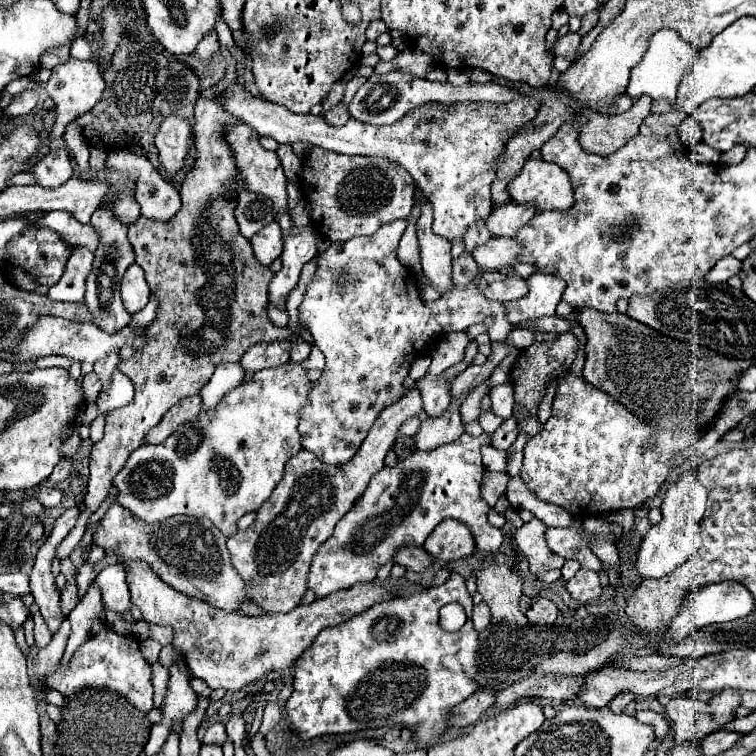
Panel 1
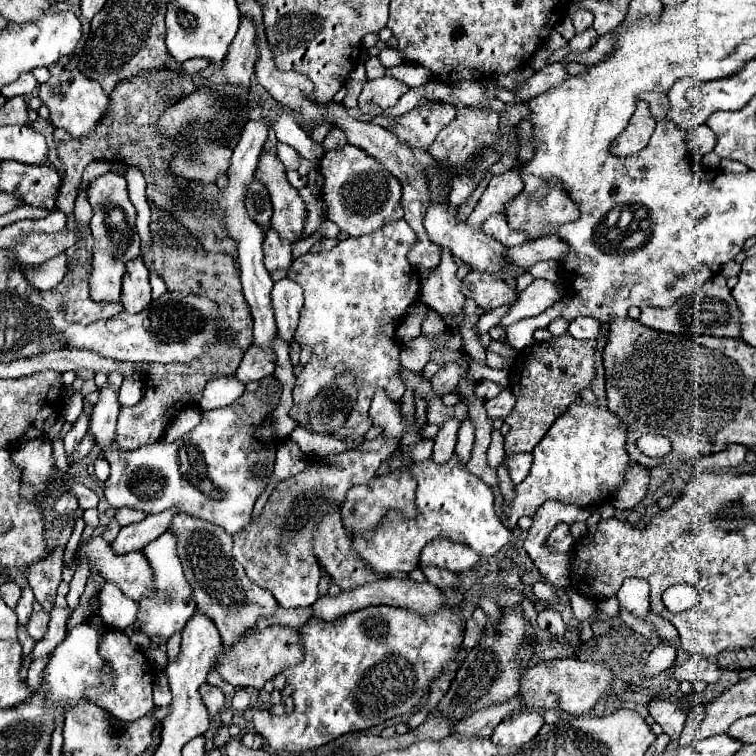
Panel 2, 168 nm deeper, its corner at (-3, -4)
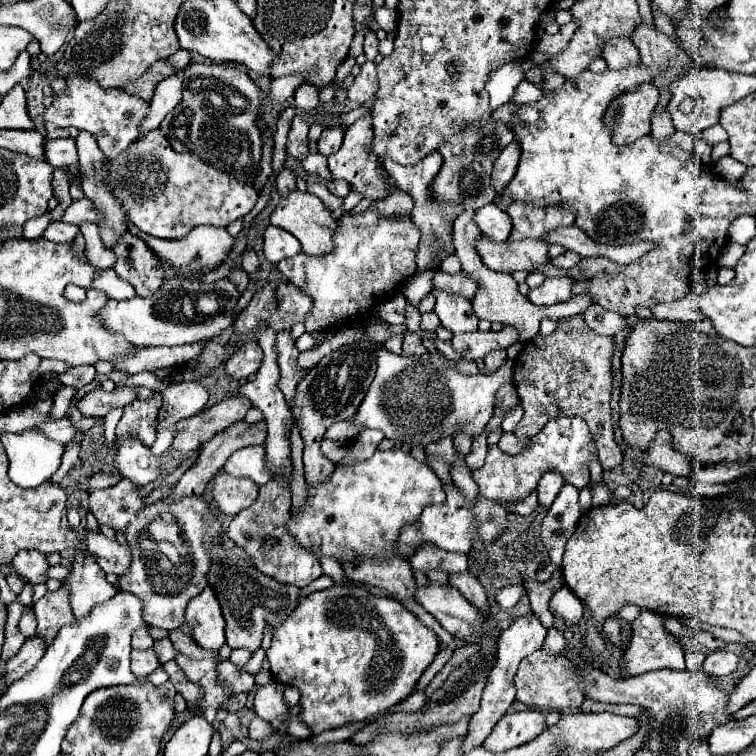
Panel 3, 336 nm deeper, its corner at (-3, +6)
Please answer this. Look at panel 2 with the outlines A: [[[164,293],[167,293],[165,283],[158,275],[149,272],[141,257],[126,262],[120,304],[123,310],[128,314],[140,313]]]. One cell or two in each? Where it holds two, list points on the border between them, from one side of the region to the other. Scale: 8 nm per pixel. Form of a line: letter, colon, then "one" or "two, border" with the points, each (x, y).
A: two, border (149, 272), (148, 279), (152, 300)

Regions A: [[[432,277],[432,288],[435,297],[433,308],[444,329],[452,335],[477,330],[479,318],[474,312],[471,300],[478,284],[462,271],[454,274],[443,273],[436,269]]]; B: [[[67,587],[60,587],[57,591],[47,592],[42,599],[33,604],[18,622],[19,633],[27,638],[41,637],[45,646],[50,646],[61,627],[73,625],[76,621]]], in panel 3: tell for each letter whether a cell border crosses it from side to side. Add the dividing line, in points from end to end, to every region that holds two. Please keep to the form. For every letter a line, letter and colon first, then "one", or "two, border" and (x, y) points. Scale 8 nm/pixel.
A: two, border (433, 290), (439, 289), (459, 294), (470, 300)
B: two, border (31, 608), (34, 610), (36, 635)

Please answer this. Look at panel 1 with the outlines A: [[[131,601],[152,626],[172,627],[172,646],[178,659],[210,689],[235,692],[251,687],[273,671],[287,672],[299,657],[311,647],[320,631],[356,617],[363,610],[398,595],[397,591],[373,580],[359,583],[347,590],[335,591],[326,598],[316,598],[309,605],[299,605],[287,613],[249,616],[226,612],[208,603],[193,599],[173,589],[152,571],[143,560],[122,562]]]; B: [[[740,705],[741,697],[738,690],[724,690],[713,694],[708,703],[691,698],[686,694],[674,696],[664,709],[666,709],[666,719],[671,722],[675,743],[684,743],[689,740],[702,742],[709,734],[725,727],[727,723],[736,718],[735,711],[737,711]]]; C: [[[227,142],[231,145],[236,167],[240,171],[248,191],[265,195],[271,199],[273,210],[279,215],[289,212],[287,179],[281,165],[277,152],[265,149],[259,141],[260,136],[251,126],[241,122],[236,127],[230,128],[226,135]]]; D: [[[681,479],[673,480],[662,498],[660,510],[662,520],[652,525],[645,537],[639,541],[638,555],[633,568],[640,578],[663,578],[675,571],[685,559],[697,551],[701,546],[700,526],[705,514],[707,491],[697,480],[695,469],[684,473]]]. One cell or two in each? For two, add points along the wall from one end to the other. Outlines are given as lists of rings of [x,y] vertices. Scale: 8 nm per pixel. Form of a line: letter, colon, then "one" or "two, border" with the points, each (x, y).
A: one
B: one
C: one
D: one

